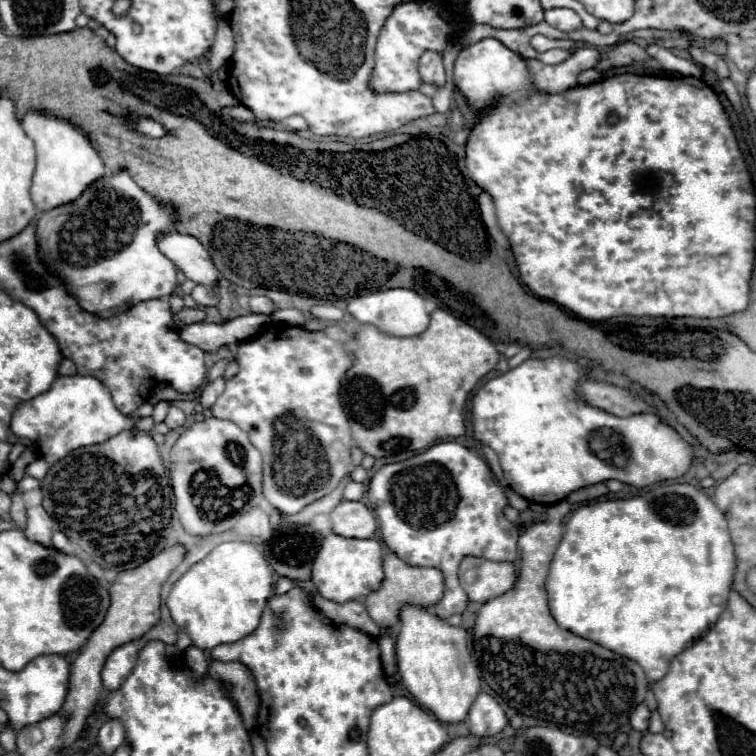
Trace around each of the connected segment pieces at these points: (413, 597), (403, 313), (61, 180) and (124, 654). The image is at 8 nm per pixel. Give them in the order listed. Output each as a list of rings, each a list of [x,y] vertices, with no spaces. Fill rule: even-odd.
[[[388,552],[384,556],[384,574],[386,576],[384,576],[384,582],[382,582],[380,590],[368,594],[366,600],[364,600],[370,618],[380,628],[392,628],[396,624],[396,620],[400,618],[400,608],[404,608],[404,604],[420,604],[420,608],[430,608],[444,594],[444,578],[442,578],[440,570],[410,566],[410,564],[402,562],[392,552]]]
[[[392,288],[392,290],[380,290],[364,296],[356,296],[348,300],[348,312],[360,320],[362,324],[372,324],[380,332],[386,332],[390,336],[418,336],[428,328],[431,313],[438,307],[436,298],[428,300],[422,298],[418,292],[408,288]]]
[[[28,112],[22,120],[22,128],[36,146],[32,202],[40,212],[48,212],[48,208],[58,208],[60,204],[70,204],[80,196],[80,192],[84,192],[84,188],[88,188],[88,184],[92,184],[92,180],[100,180],[100,176],[106,174],[98,152],[70,122],[40,112]]]
[[[124,644],[118,646],[106,660],[104,670],[102,670],[102,684],[108,692],[118,690],[124,680],[132,674],[132,668],[136,666],[138,660],[138,648],[136,644]]]

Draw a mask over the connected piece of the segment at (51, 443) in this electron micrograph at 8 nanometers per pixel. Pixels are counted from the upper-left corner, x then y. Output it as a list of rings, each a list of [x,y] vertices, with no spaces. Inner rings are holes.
[[[76,374],[58,376],[48,392],[36,396],[34,400],[20,402],[14,410],[10,428],[18,438],[30,438],[38,446],[40,456],[54,464],[76,448],[106,442],[124,428],[132,426],[132,418],[116,410],[108,388],[100,380]]]

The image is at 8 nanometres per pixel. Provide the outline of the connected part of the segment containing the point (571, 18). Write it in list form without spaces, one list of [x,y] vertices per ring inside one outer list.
[[[552,8],[552,10],[546,10],[544,18],[550,18],[554,20],[552,26],[558,28],[558,30],[564,30],[564,32],[574,32],[582,26],[582,20],[576,12],[568,10],[568,8]]]

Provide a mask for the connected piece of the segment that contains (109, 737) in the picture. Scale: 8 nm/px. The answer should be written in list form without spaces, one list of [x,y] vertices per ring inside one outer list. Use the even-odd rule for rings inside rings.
[[[108,720],[98,732],[98,744],[108,754],[112,754],[124,740],[126,740],[126,728],[122,720]]]

